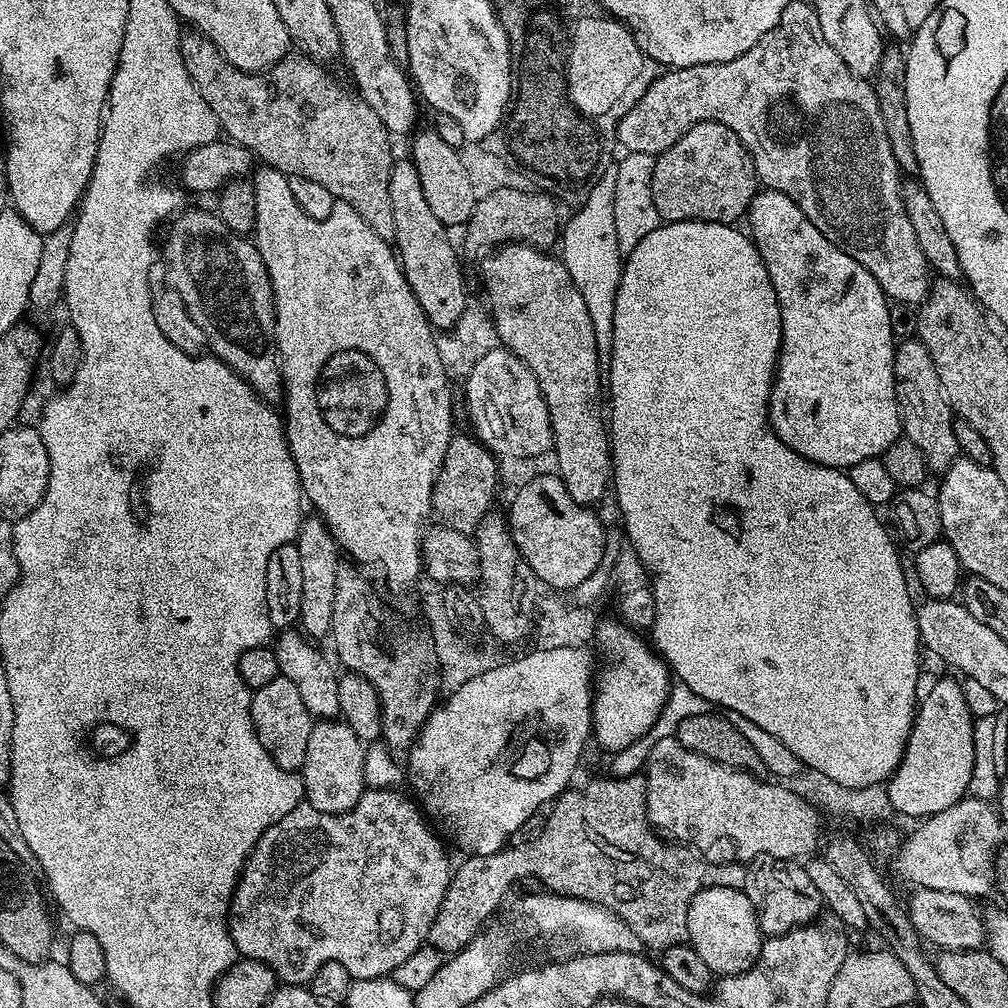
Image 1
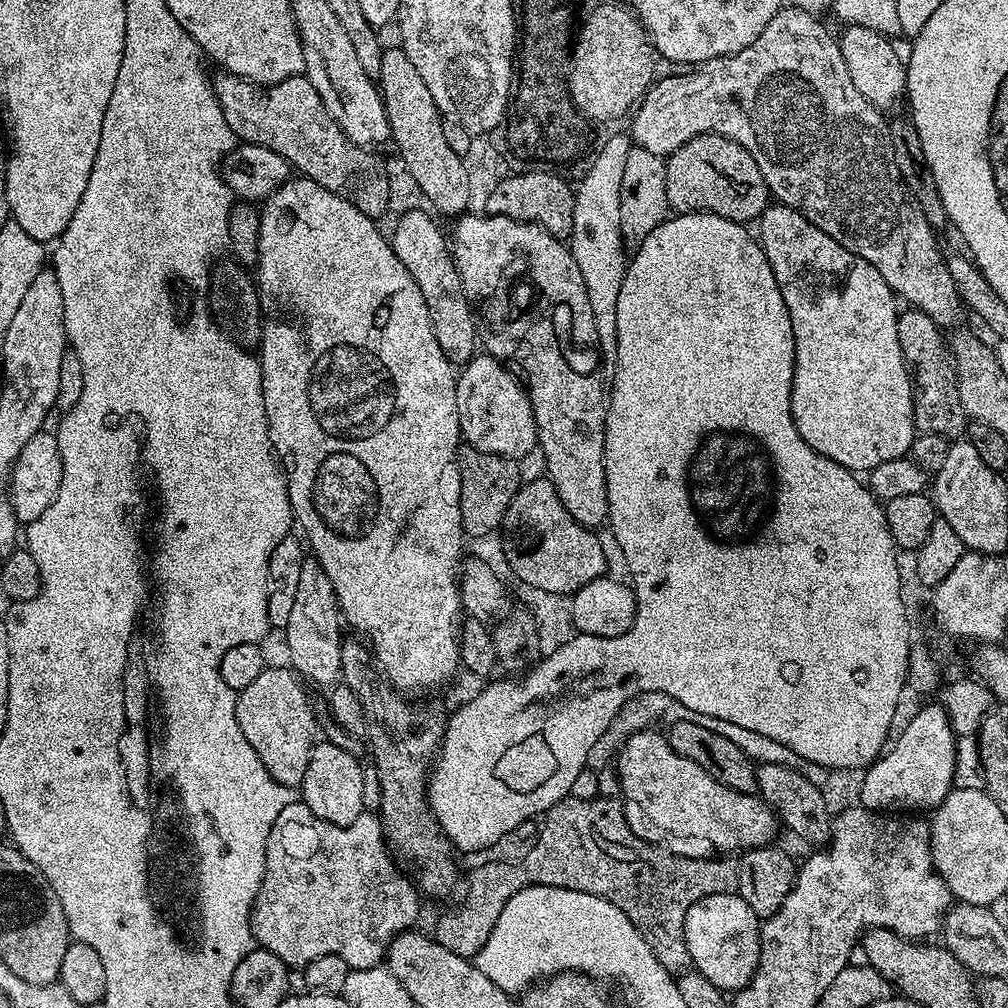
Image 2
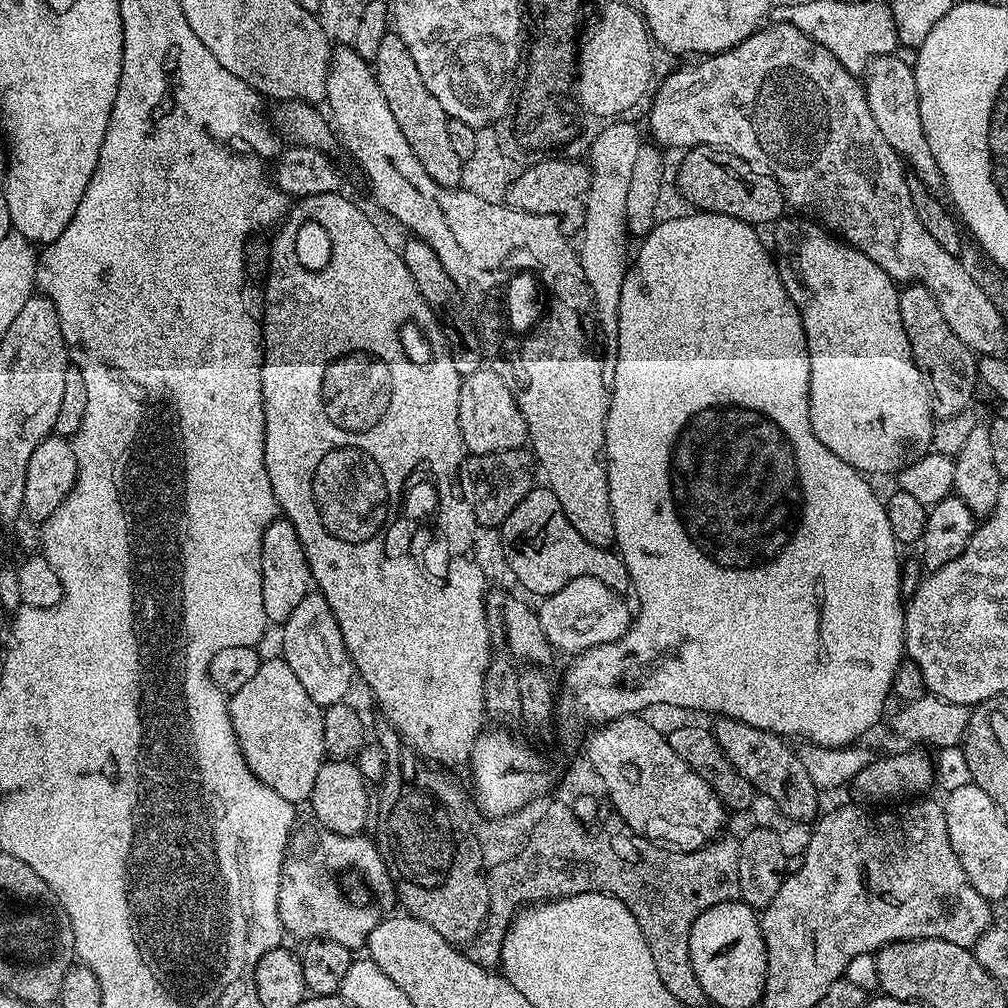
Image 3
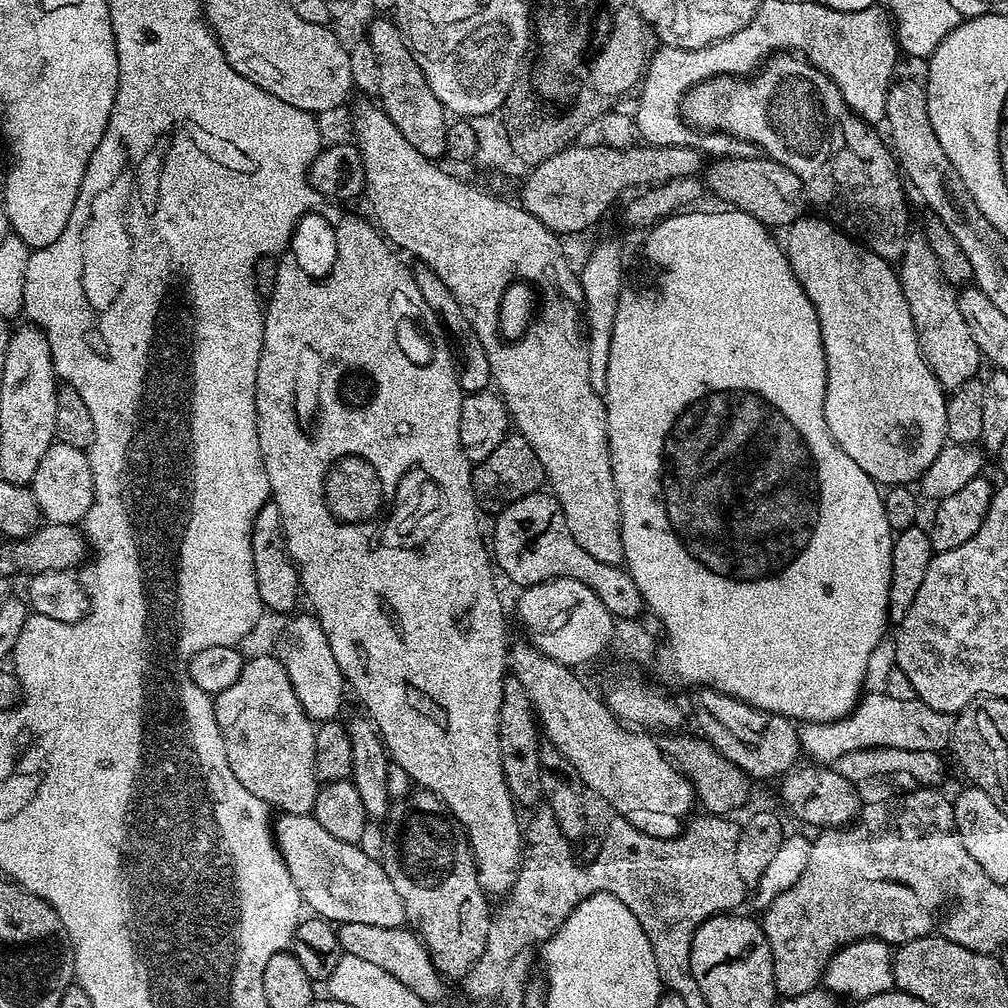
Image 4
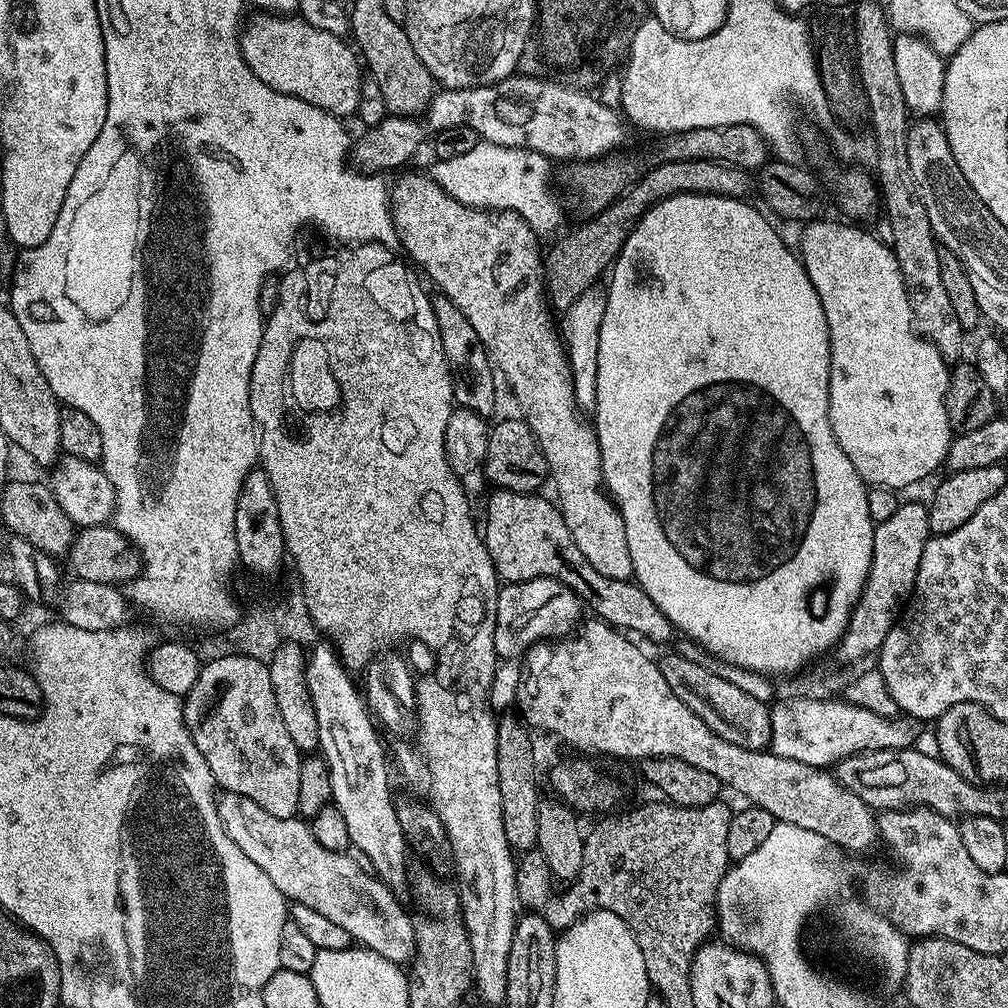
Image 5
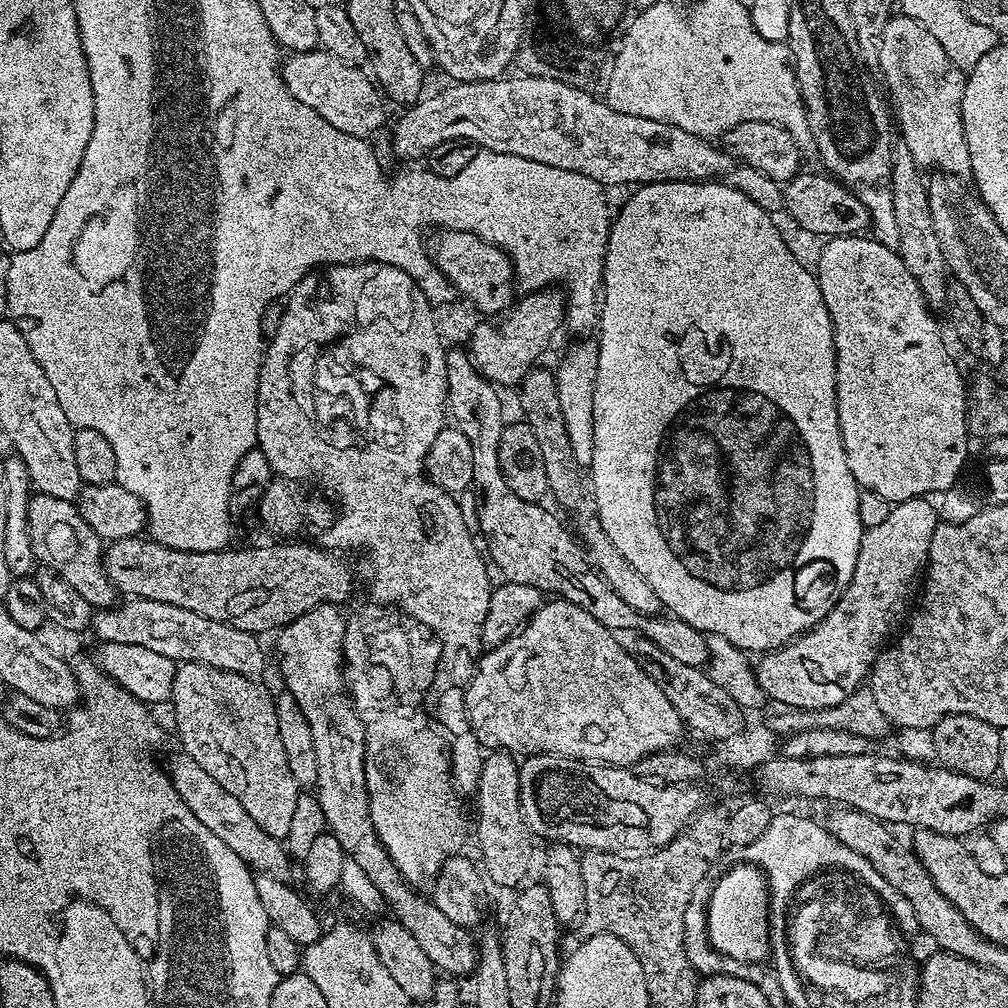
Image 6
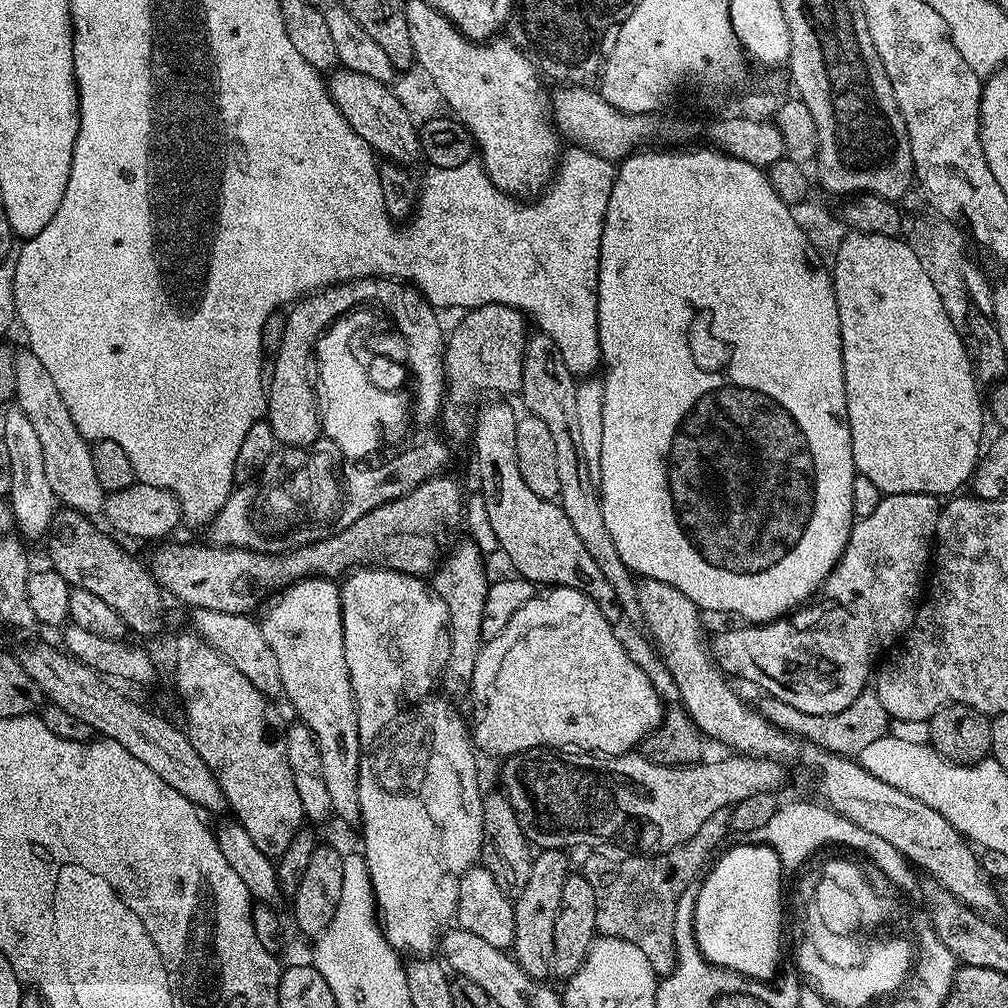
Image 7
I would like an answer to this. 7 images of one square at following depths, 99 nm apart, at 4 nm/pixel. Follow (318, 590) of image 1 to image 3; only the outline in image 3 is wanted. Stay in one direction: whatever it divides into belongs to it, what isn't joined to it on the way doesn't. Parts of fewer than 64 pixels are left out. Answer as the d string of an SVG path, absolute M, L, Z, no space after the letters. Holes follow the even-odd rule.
M310 590L306 594L306 598L302 598L302 602L298 602L294 614L290 614L288 621L283 624L282 632L284 632L282 657L303 684L310 698L323 708L343 701L348 696L346 694L350 688L352 676L354 680L352 659L342 642L342 630L338 630L338 622L330 610L330 602L326 602L326 598L321 592Z

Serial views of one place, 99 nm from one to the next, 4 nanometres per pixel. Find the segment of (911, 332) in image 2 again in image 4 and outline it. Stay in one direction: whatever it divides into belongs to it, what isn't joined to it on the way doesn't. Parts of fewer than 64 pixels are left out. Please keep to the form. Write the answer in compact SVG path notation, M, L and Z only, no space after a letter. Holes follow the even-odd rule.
M923 235L914 236L904 240L904 252L898 261L902 294L906 294L910 318L914 318L914 330L924 361L930 366L940 387L951 390L977 375L976 371L982 365L980 348L970 334L970 326L966 326L966 320L962 318L957 289L945 280L938 258L934 258L934 250L930 250Z

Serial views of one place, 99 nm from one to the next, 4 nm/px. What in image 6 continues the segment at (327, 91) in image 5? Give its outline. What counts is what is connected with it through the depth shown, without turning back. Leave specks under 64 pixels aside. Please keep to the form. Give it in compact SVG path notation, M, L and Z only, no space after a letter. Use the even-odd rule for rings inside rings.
M316 46L310 52L291 53L283 61L282 75L290 94L294 94L303 105L319 108L322 118L332 126L348 132L365 133L380 124L379 105L368 81L352 68L344 67L340 61L331 58L323 48Z

